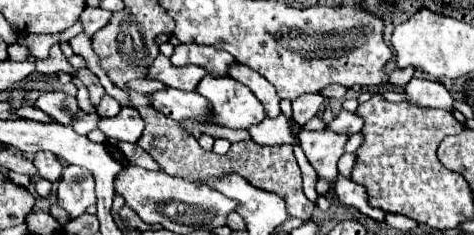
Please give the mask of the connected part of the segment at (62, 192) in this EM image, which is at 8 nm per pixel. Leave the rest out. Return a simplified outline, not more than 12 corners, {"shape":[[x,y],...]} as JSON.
{"shape":[[64,166],[58,206],[78,218],[96,200],[94,178]]}

